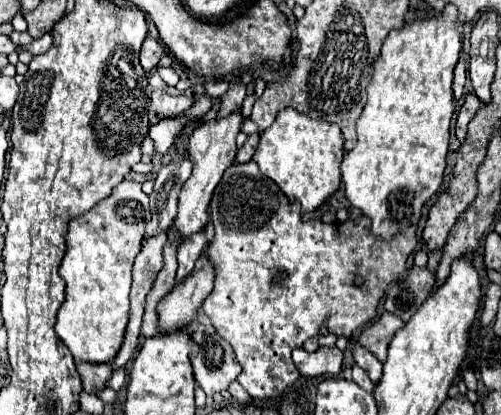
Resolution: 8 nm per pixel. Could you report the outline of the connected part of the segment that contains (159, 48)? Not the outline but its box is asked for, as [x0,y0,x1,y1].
[140,36,168,72]

